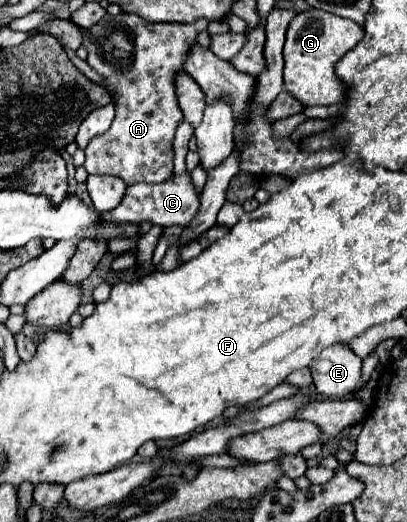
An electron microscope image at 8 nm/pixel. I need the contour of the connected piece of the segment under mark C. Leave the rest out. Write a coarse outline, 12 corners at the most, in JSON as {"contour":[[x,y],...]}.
{"contour":[[191,176],[131,184],[103,220],[189,226]]}

